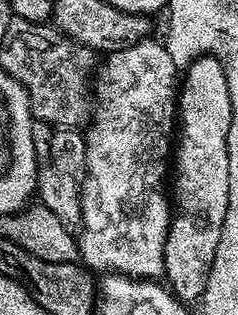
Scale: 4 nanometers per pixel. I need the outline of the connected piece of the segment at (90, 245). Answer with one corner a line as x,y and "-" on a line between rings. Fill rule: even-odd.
146,38
108,51
94,73
93,115
89,121
91,129
85,132
87,159
79,198
81,227
77,232
79,255
88,269
99,274
119,273
144,280
164,275
163,251
173,215
169,199
169,161
177,132
181,87
180,69
176,68
166,43
159,41
158,44
153,39

